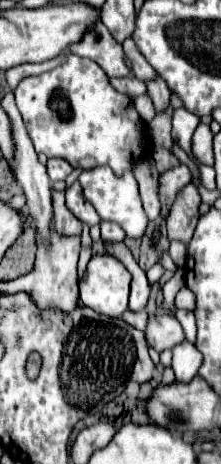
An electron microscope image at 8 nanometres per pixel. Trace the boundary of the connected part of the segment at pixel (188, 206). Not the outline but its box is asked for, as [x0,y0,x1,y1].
[167,184,201,246]

